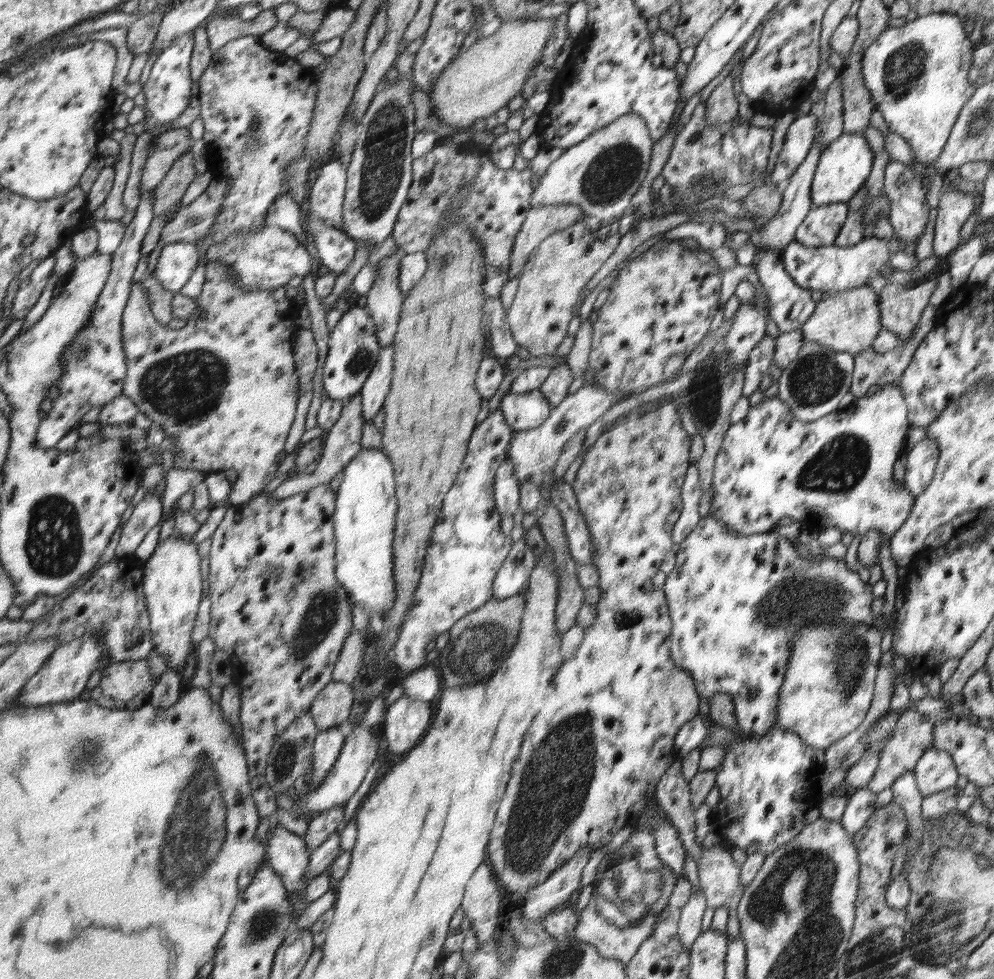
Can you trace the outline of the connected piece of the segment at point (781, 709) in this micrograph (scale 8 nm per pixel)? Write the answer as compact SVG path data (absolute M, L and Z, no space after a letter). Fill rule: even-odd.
M828 621L810 623L801 628L790 641L788 669L781 688L779 706L776 706L774 713L776 719L772 729L794 731L808 746L824 751L836 740L854 732L862 724L872 702L874 680L882 656L880 640L880 631L870 625L834 625L832 621Z

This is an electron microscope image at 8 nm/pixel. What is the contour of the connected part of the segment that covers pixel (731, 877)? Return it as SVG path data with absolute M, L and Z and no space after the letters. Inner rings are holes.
M715 846L702 851L697 867L708 910L726 906L729 910L727 938L740 937L737 908L745 891L739 879L741 866L734 862L730 849Z

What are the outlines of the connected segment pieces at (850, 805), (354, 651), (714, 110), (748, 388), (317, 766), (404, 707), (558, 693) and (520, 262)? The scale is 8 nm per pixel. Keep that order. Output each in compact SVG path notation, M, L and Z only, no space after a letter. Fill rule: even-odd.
M868 787L852 790L845 811L839 819L849 835L858 832L876 812L877 794Z
M352 630L348 639L344 642L342 654L340 654L332 680L348 683L354 682L357 674L360 672L362 660L364 660L365 640L357 630Z
M729 73L714 90L705 102L706 124L708 129L715 129L726 122L734 119L738 115L739 103L735 98L733 78Z
M769 335L763 338L751 353L750 361L746 365L743 395L748 399L751 394L758 390L764 375L770 373L775 355L776 341Z
M340 726L319 731L314 744L314 765L311 777L311 789L321 786L342 750L346 733Z
M400 697L382 717L381 728L390 752L400 756L414 749L432 724L430 701Z
M668 403L644 415L629 413L618 417L614 422L614 426L611 426L608 431L598 437L586 451L574 482L570 484L577 496L580 512L584 516L585 523L590 529L593 538L597 556L595 556L595 561L592 565L599 570L598 583L596 584L602 590L602 595L600 595L600 601L595 606L596 619L594 619L594 624L583 629L582 643L576 655L571 660L568 660L568 662L565 662L559 672L553 677L552 684L555 688L552 689L551 696L545 698L543 709L536 714L532 725L530 725L524 735L524 740L522 740L520 745L520 754L518 754L516 760L514 760L514 766L512 766L512 778L510 778L510 782L506 786L506 792L502 796L504 800L500 802L495 816L491 832L491 842L488 845L489 864L497 880L503 885L505 891L510 894L510 905L513 908L521 905L520 900L525 898L531 889L542 885L553 873L555 874L568 861L571 861L585 846L591 846L594 850L603 848L614 838L618 830L622 830L624 826L631 824L638 818L645 806L649 804L649 800L655 796L661 776L679 758L675 746L677 732L699 714L698 702L700 696L695 680L689 680L688 674L678 668L672 662L671 654L668 654L673 626L671 614L667 607L667 597L665 594L658 594L654 590L653 584L648 584L662 568L662 560L666 560L666 552L672 548L670 532L672 532L672 528L674 528L674 524L676 524L682 510L680 488L682 488L682 482L684 482L684 474L686 474L686 470L690 466L690 462L688 462L690 460L688 458L690 436L682 428L682 422L678 418L676 409L676 404Z
M575 204L530 207L522 229L512 245L509 280L523 270L531 254L552 234L569 229L583 217L582 208Z

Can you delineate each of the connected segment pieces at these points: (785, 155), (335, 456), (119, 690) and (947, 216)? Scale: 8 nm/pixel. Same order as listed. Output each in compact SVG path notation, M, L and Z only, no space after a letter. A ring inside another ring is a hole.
M798 113L796 120L788 128L784 146L776 158L776 166L771 174L772 179L767 180L767 184L778 186L784 181L789 181L794 175L814 144L819 120L820 118L814 114Z
M358 392L354 397L351 397L351 401L348 401L347 404L344 405L343 414L339 420L335 422L335 425L324 433L325 441L323 449L317 460L318 465L314 472L311 474L300 472L295 477L285 480L278 488L275 488L271 492L271 498L274 500L283 500L283 498L288 498L289 496L294 496L301 492L308 492L319 484L329 484L338 472L344 470L362 447L361 436L363 433L363 425L365 424L362 413L360 392Z
M149 659L140 661L126 661L120 663L111 663L103 670L103 677L101 678L99 686L103 691L103 694L110 696L115 700L122 700L127 704L134 700L139 694L144 692L152 693L156 685L159 684L159 680L151 669L151 662Z
M953 186L945 188L939 198L934 230L934 256L947 258L958 248L960 230L970 214L978 208L978 194L965 194Z

